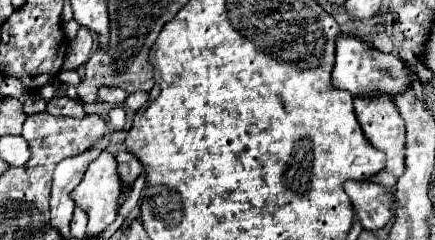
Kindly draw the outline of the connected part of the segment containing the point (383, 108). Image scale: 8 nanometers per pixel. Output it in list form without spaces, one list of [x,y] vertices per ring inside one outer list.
[[[376,94],[368,98],[356,96],[354,110],[356,110],[356,118],[360,122],[362,132],[366,134],[366,140],[388,156],[386,168],[376,178],[400,178],[404,172],[404,120],[398,114],[398,108],[392,104],[392,98],[386,94]]]

